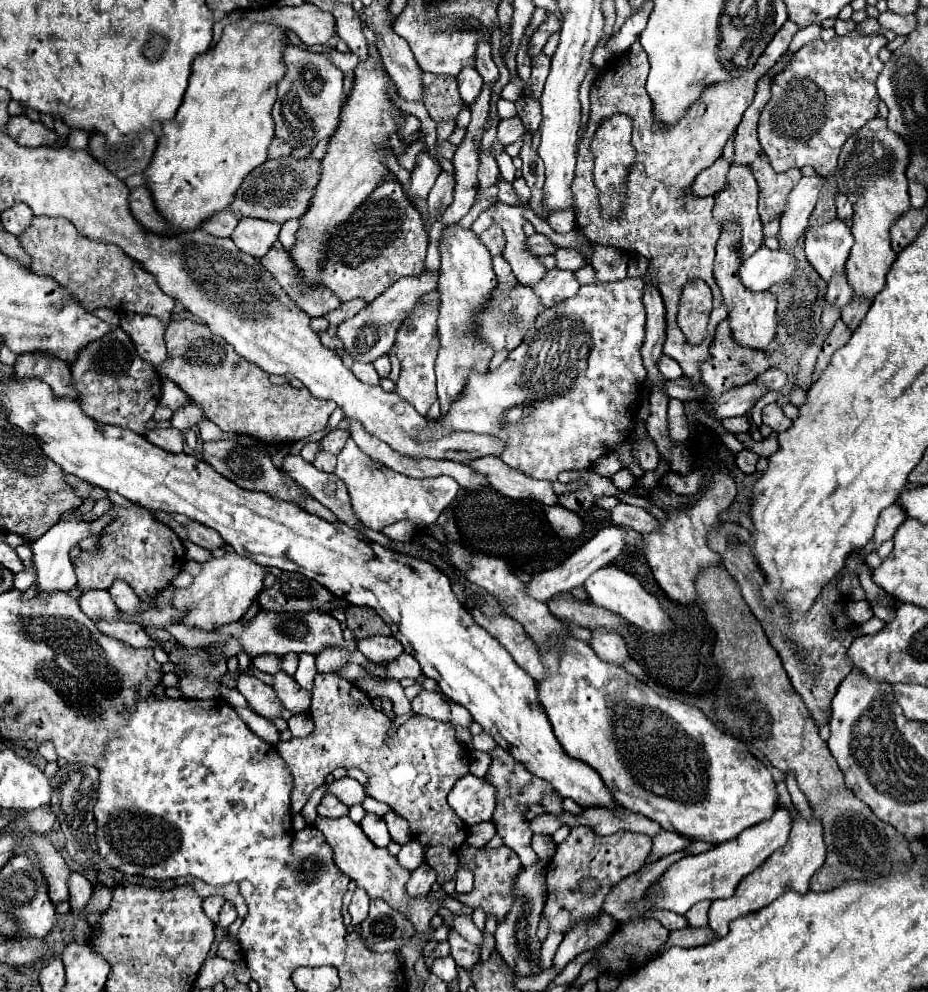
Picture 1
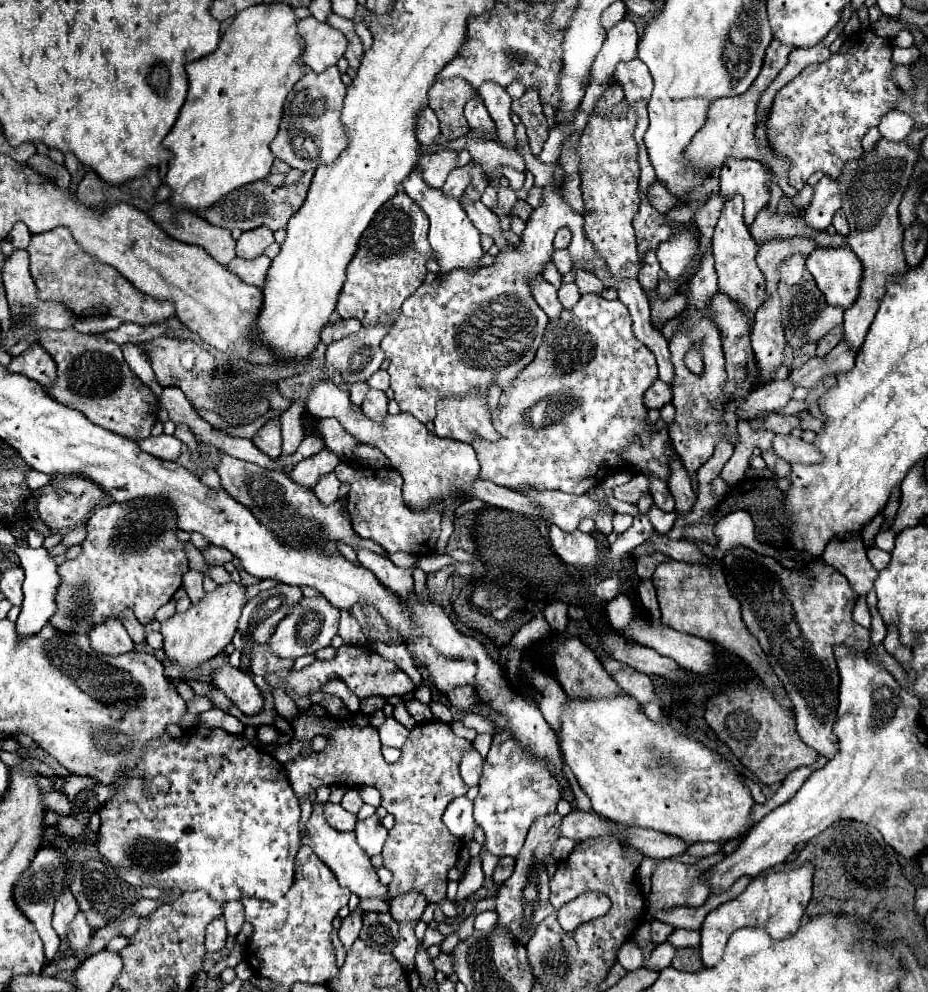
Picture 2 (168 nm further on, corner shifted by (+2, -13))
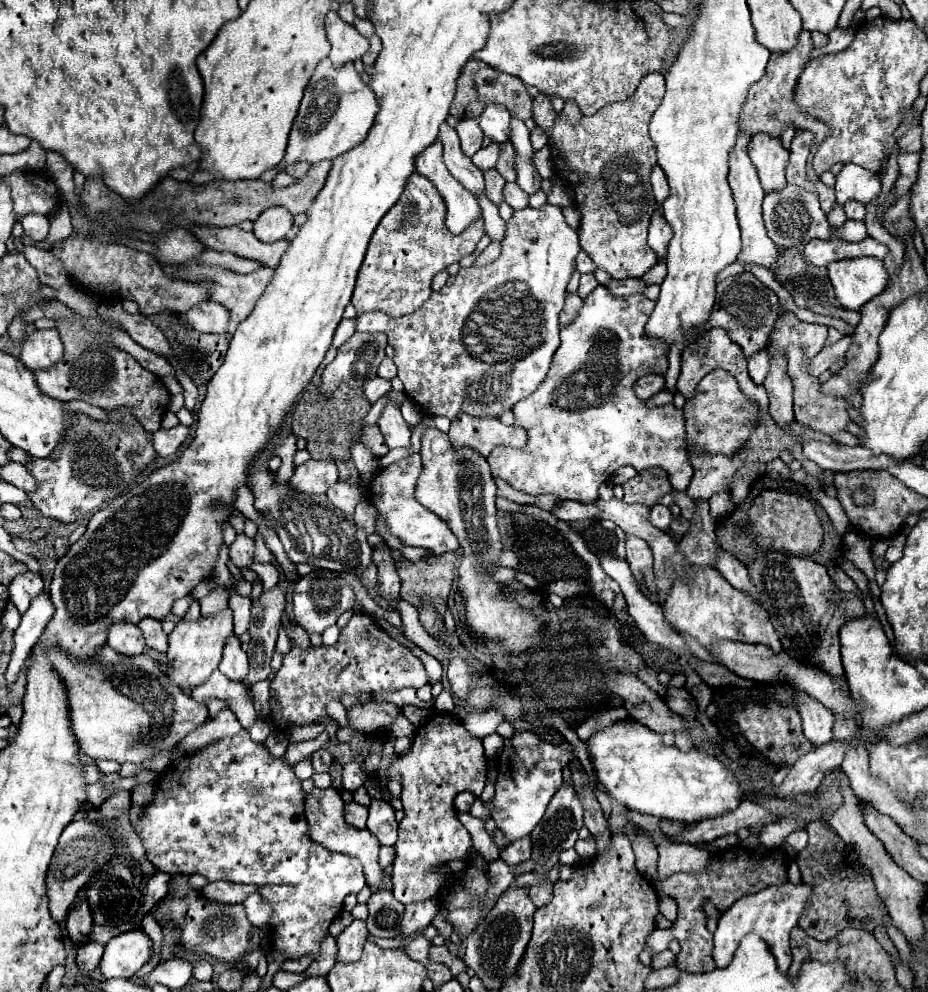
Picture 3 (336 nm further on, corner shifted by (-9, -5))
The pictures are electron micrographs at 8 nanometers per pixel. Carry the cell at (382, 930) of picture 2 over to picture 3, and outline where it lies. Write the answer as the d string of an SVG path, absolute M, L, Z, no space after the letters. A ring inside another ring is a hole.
M390 890L374 892L368 900L368 932L380 938L398 938L402 914L404 904L400 904Z

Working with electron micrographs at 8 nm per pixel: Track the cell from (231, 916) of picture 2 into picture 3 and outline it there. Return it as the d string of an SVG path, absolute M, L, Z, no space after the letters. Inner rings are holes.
M250 894L244 902L244 908L246 908L246 914L248 914L248 920L252 922L252 926L256 928L268 928L268 920L272 916L272 906L258 894Z

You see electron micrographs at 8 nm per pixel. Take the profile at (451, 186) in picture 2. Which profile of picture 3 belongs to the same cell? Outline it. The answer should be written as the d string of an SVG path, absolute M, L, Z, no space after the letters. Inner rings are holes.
M490 144L490 146L486 146L486 148L480 148L480 150L472 156L472 162L474 162L480 170L488 170L488 168L494 168L494 166L496 166L498 156L500 156L500 144Z

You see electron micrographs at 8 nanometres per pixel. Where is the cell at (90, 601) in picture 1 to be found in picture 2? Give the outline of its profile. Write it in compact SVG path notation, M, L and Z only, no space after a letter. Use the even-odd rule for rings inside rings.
M107 618L103 624L97 624L89 632L91 646L103 654L125 654L133 650L133 640L117 618Z

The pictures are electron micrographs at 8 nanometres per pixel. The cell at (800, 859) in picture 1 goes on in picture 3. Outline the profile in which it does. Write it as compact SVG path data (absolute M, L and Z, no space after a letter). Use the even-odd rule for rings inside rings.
M784 882L780 886L768 886L756 894L744 896L740 900L736 900L718 920L718 928L714 932L714 962L716 968L726 968L732 962L732 956L740 944L740 940L746 934L758 934L760 938L764 938L764 942L768 944L772 956L778 962L778 970L782 974L788 972L790 964L792 964L792 952L790 952L790 930L798 924L798 918L802 916L806 902L808 902L808 894L810 894L810 886L806 886L804 882L800 884L792 884L792 882Z

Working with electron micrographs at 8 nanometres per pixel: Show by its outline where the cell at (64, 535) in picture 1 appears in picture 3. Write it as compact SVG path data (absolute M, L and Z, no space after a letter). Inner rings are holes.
M40 594L38 598L34 598L30 608L22 614L22 622L14 632L14 646L12 646L10 664L6 668L8 688L16 682L20 670L24 668L26 658L32 652L32 646L38 642L40 634L44 632L44 628L52 616L54 616L54 606L52 606L48 594Z

